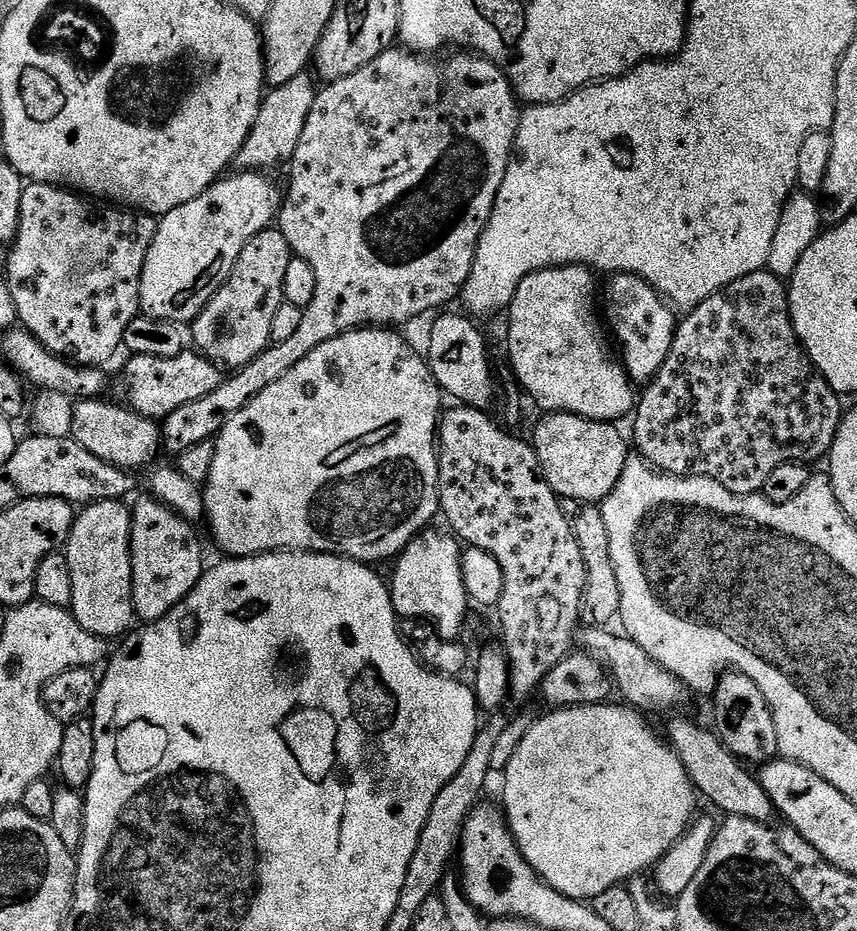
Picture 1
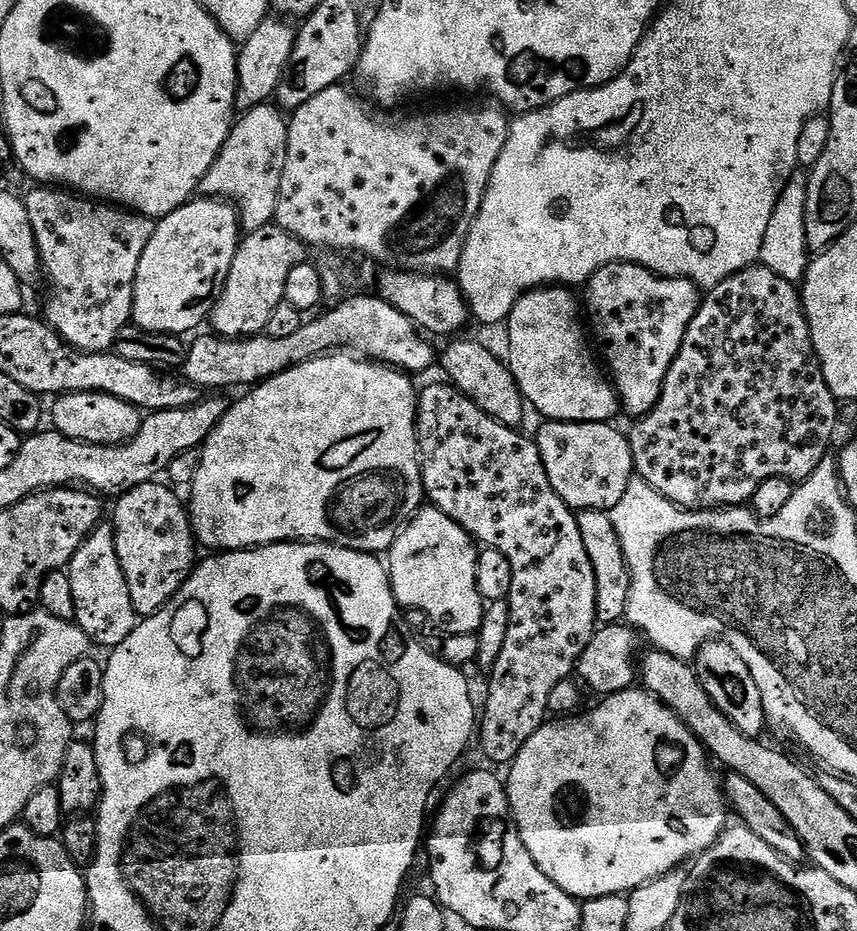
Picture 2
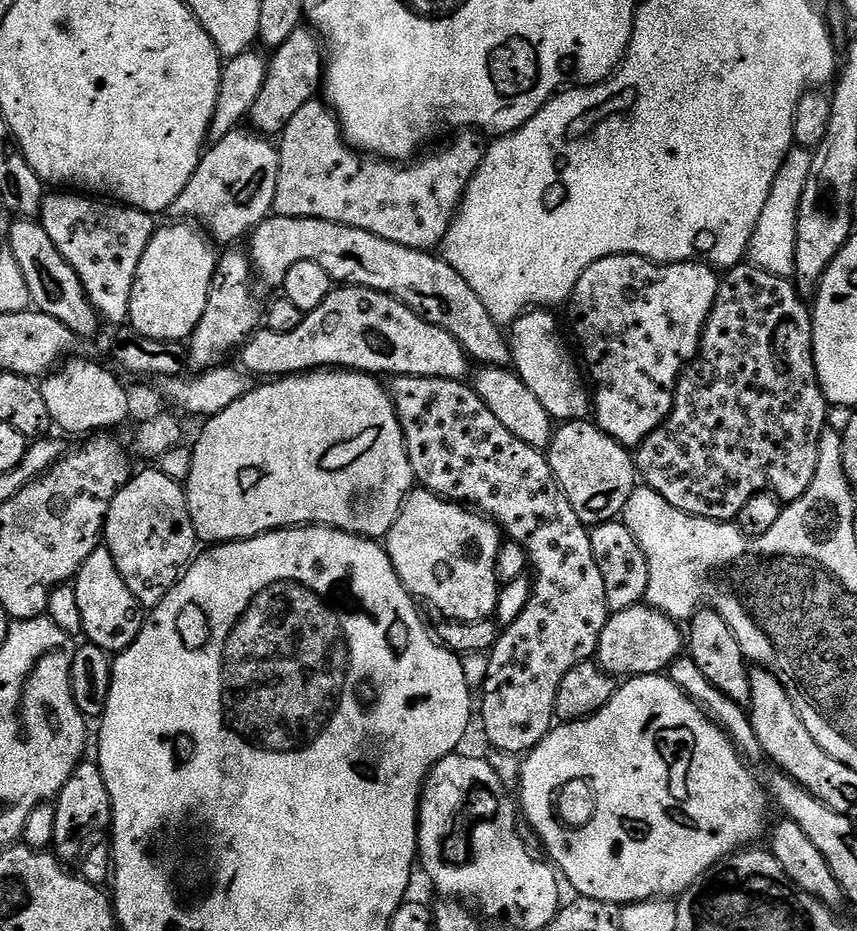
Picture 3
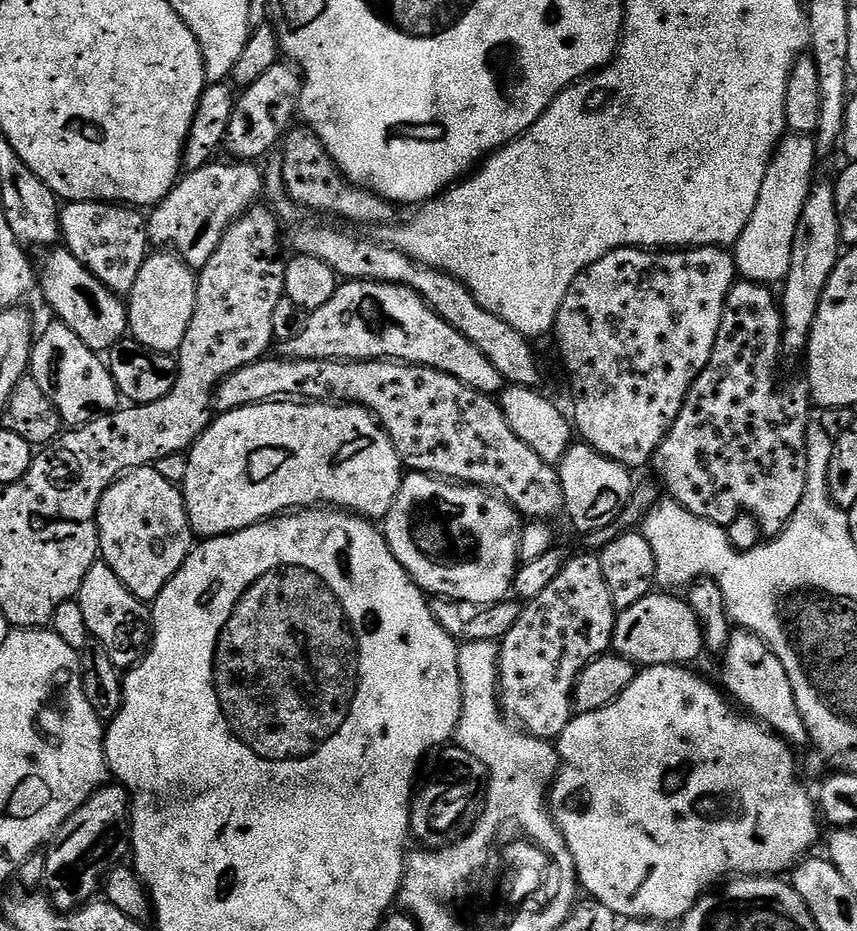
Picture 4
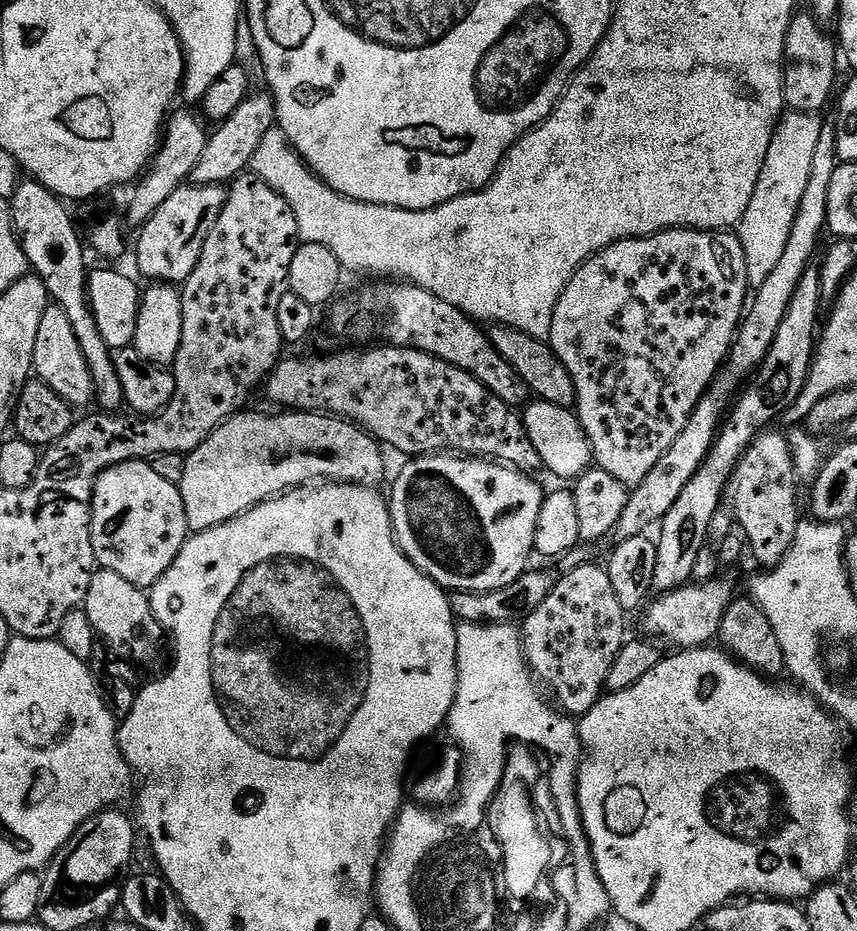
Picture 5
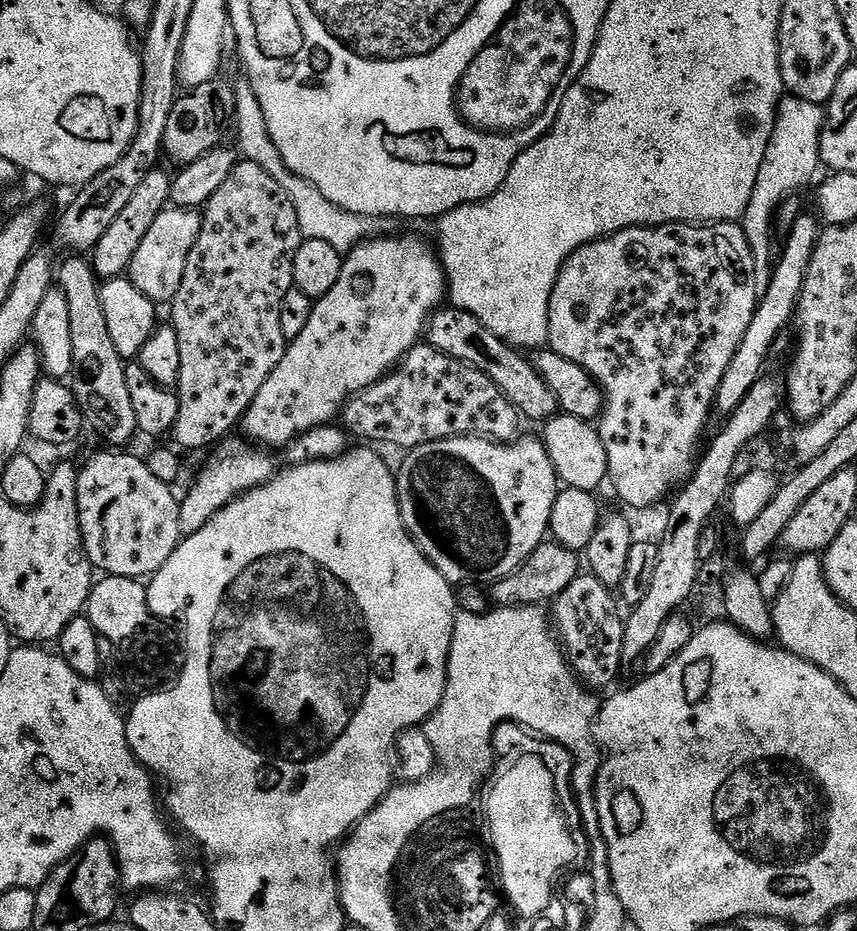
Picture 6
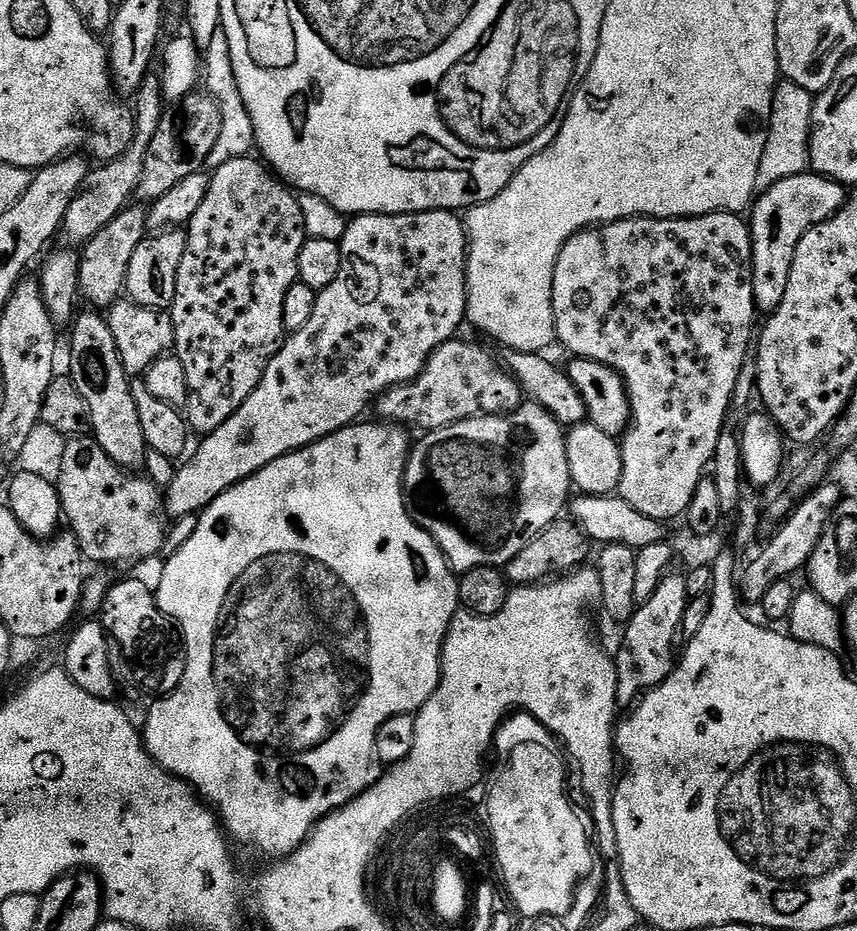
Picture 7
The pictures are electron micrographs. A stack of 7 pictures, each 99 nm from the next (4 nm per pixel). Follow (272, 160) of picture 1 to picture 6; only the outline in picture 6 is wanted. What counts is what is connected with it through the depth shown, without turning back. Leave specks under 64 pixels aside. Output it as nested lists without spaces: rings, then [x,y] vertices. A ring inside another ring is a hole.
[[[169,206],[158,218],[154,218],[154,226],[146,230],[146,238],[142,238],[142,246],[138,246],[138,254],[134,254],[132,264],[128,267],[127,275],[146,294],[146,298],[156,301],[157,305],[167,305],[178,294],[182,286],[182,274],[186,274],[186,258],[190,258],[190,250],[194,250],[194,242],[198,242],[198,234],[204,221],[199,211],[190,208]]]

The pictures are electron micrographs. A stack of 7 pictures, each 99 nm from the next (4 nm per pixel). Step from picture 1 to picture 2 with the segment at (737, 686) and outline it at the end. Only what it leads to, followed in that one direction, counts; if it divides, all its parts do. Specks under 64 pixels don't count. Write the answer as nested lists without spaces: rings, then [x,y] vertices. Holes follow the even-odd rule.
[[[723,640],[705,641],[697,652],[694,667],[706,694],[710,695],[711,700],[722,710],[726,718],[748,737],[761,737],[765,726],[768,726],[762,692],[742,656]]]

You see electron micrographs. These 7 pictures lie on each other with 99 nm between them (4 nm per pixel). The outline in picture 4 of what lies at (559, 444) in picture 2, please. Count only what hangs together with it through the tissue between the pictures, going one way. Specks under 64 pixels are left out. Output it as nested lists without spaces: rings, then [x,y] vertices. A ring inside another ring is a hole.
[[[576,442],[560,459],[558,471],[564,495],[563,511],[566,516],[568,512],[573,526],[581,534],[597,532],[619,521],[634,491],[633,473],[629,469],[606,458],[589,444]]]

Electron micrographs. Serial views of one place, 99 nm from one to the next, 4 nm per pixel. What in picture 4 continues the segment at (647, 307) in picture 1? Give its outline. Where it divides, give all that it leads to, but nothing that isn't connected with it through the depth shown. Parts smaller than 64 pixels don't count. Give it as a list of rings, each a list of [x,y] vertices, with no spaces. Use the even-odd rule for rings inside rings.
[[[619,248],[610,254],[606,254],[598,262],[594,262],[586,270],[582,270],[578,274],[578,278],[574,278],[574,282],[570,286],[570,290],[566,294],[566,298],[562,302],[562,306],[556,315],[556,326],[554,329],[554,337],[556,336],[556,344],[560,347],[560,356],[564,359],[564,368],[568,371],[568,380],[572,383],[572,412],[574,417],[574,428],[578,433],[579,439],[585,444],[589,444],[594,450],[598,450],[606,458],[610,458],[614,462],[624,465],[629,470],[637,470],[644,463],[646,465],[653,459],[655,452],[659,448],[659,444],[667,438],[668,431],[674,426],[675,420],[679,416],[679,412],[686,402],[688,389],[692,383],[699,378],[700,372],[706,370],[707,364],[711,360],[711,352],[714,350],[715,342],[718,339],[719,327],[722,326],[723,311],[726,310],[727,296],[731,292],[731,288],[736,285],[738,281],[738,273],[736,271],[736,257],[731,251],[723,248],[682,248],[679,250],[649,250],[646,248]]]

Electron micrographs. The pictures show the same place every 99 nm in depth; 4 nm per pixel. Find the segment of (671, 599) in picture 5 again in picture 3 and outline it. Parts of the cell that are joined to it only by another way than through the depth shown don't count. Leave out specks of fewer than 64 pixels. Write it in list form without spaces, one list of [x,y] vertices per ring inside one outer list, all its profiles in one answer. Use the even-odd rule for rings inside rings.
[[[646,604],[631,607],[630,610],[611,613],[606,626],[602,630],[599,644],[596,647],[595,661],[603,671],[615,678],[661,675],[683,653],[684,634],[678,628],[679,625],[675,621],[672,621],[664,613]]]

